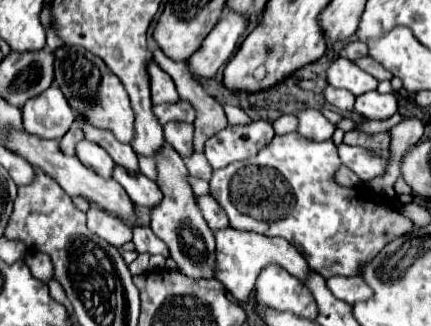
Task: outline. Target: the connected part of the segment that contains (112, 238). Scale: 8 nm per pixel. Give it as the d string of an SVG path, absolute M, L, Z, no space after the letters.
M90 205L86 213L88 213L88 229L98 237L102 237L104 241L108 241L110 245L120 249L124 243L132 241L132 229L124 221L118 221L114 215L106 213L102 207Z

